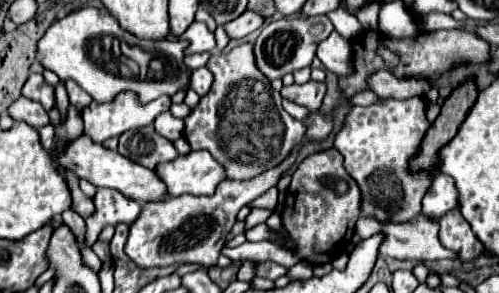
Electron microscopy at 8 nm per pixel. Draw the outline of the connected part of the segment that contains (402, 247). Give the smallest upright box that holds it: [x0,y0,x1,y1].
[355,212,457,262]

